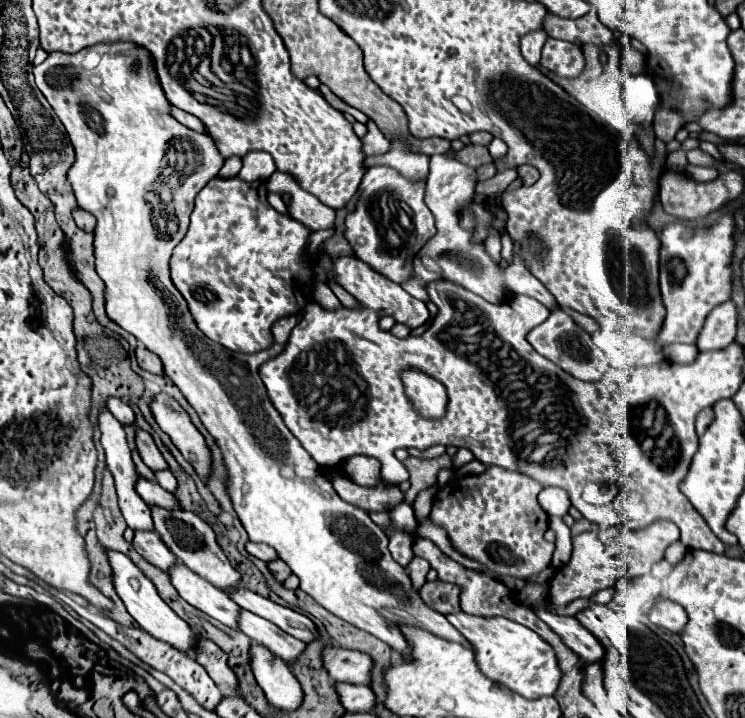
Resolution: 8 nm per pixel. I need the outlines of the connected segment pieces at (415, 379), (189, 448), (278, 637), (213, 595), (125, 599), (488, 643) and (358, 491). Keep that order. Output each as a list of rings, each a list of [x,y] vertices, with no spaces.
[[[404,371],[402,381],[406,387],[406,395],[414,403],[420,415],[438,419],[444,415],[444,407],[448,403],[446,389],[432,377],[420,371]]]
[[[160,393],[150,401],[150,411],[158,427],[170,437],[184,459],[192,463],[196,473],[206,481],[210,471],[210,451],[200,431],[192,425],[188,413],[178,405],[176,399],[166,393]]]
[[[244,609],[240,615],[240,629],[238,631],[248,635],[252,641],[264,645],[266,649],[270,649],[276,657],[280,657],[284,661],[296,659],[306,647],[300,639],[290,637],[288,633],[278,629],[274,623],[270,623],[254,613],[248,613]]]
[[[176,563],[176,567],[168,571],[168,577],[172,581],[172,587],[184,601],[226,627],[238,627],[236,619],[240,615],[240,607],[224,591],[220,591],[182,563]]]
[[[108,549],[108,565],[112,567],[112,583],[116,587],[116,593],[118,597],[122,599],[122,603],[126,605],[126,611],[136,619],[136,623],[148,631],[152,637],[160,639],[160,641],[166,641],[168,645],[184,651],[184,653],[190,653],[194,649],[194,643],[198,641],[198,635],[188,627],[188,623],[184,623],[158,595],[156,587],[152,585],[150,579],[144,577],[144,573],[124,555],[124,553],[118,553],[118,551],[112,551]]]
[[[460,611],[460,613],[448,615],[446,619],[470,641],[476,655],[476,663],[486,677],[510,687],[512,691],[528,699],[556,693],[558,683],[562,679],[562,671],[558,667],[554,649],[540,635],[504,617],[486,619],[486,617],[474,617]]]
[[[340,475],[332,477],[330,483],[344,501],[362,507],[364,511],[384,511],[388,507],[392,509],[404,501],[404,493],[400,491],[400,487],[388,483],[380,483],[376,487],[360,487],[352,483],[348,477]]]

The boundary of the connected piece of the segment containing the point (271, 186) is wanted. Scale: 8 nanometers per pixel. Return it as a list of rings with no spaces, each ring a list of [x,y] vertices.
[[[274,171],[272,177],[268,179],[268,191],[272,193],[290,193],[294,191],[298,185],[290,175],[284,175],[280,171]]]

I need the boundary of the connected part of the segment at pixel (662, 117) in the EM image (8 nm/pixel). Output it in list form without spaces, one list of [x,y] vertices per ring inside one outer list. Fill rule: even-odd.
[[[656,107],[656,115],[654,115],[654,133],[656,139],[668,143],[674,139],[676,131],[680,129],[682,117],[676,111],[668,111],[664,107]]]

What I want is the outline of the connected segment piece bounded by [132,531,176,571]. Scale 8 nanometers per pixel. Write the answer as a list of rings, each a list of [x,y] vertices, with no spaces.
[[[134,531],[132,547],[148,563],[160,567],[162,571],[168,571],[176,563],[176,557],[168,551],[168,547],[162,543],[162,539],[154,531]]]

